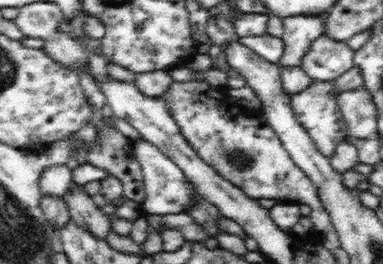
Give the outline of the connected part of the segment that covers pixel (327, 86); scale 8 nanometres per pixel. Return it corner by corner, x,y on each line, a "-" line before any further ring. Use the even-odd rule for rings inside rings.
316,81
308,90
290,96
296,118
308,131
319,152
328,157
334,153
336,145
349,136
339,105
330,96
332,91
338,91
333,81

